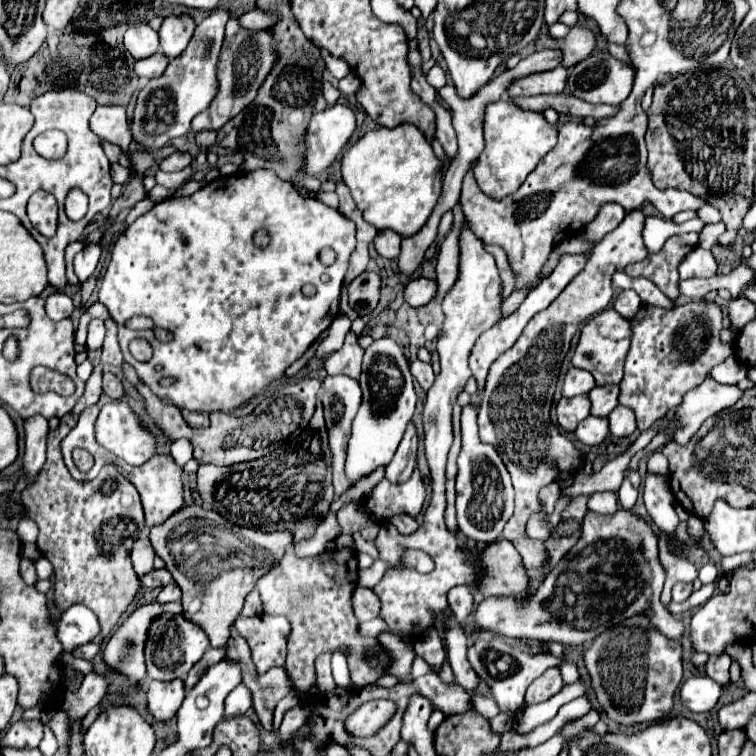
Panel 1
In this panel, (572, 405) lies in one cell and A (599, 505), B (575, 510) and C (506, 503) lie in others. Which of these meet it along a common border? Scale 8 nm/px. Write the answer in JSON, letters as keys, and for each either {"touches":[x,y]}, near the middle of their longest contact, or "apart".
{"A":"apart","B":"apart","C":"apart"}

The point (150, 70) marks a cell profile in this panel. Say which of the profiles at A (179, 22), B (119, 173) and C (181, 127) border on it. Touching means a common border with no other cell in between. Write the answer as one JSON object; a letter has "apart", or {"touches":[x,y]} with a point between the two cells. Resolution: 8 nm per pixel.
{"A":{"touches":[164,54]},"B":"apart","C":{"touches":[161,74]}}

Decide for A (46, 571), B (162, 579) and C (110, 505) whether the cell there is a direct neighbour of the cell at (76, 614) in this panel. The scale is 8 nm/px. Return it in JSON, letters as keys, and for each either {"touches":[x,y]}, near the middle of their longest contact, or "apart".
{"A":"apart","B":"apart","C":{"touches":[92,612]}}

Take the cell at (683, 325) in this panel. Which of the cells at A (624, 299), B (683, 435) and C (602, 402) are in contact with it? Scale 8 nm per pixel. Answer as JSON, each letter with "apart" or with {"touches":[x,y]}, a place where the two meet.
{"A":{"touches":[637,311]},"B":{"touches":[691,389]},"C":{"touches":[619,394]}}

